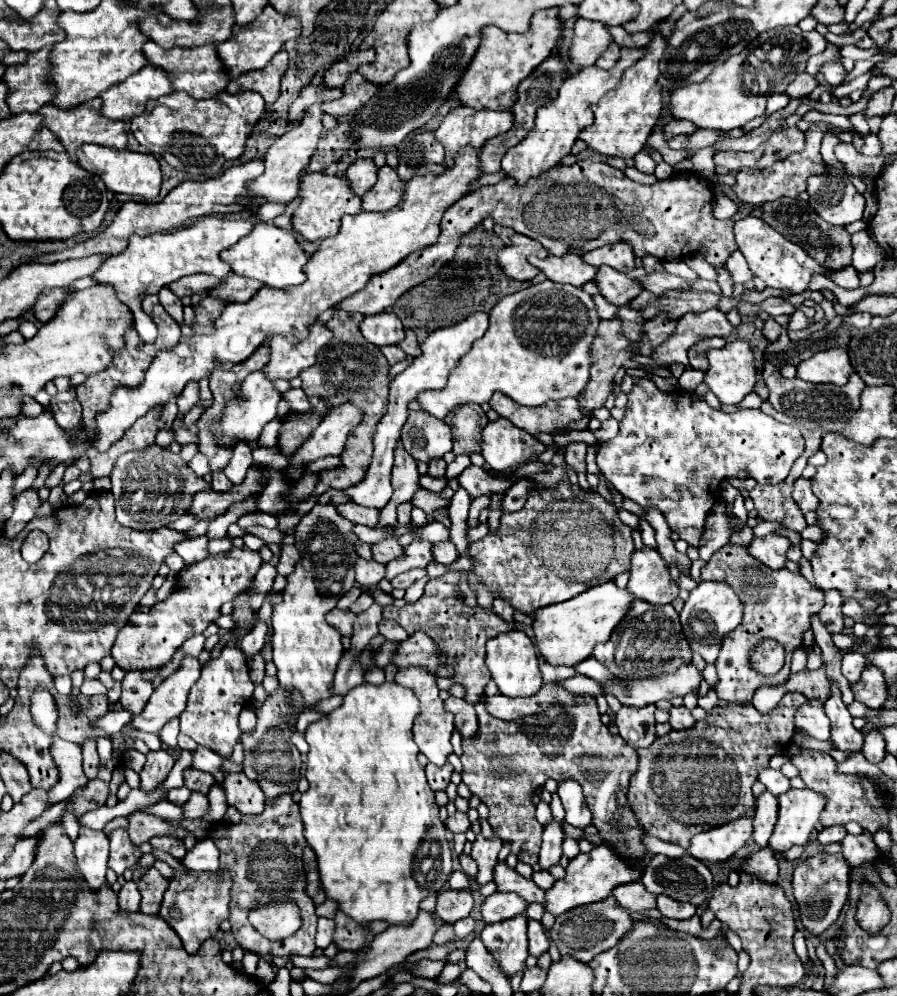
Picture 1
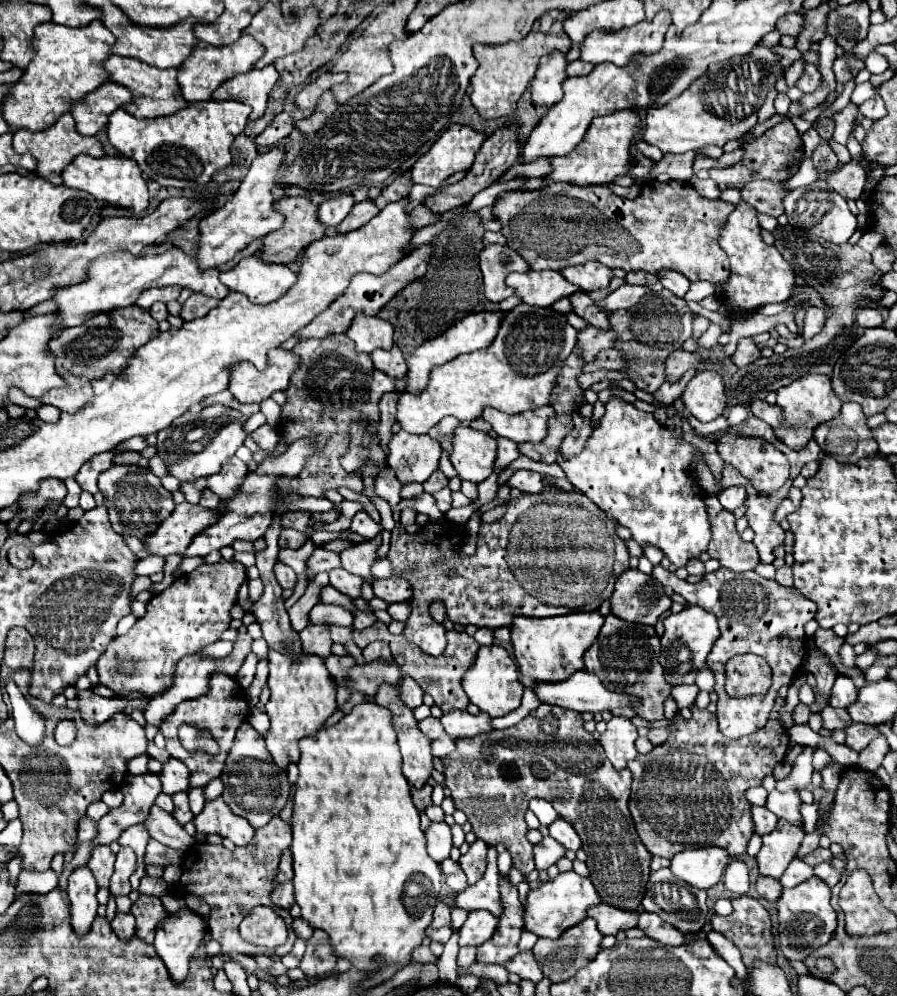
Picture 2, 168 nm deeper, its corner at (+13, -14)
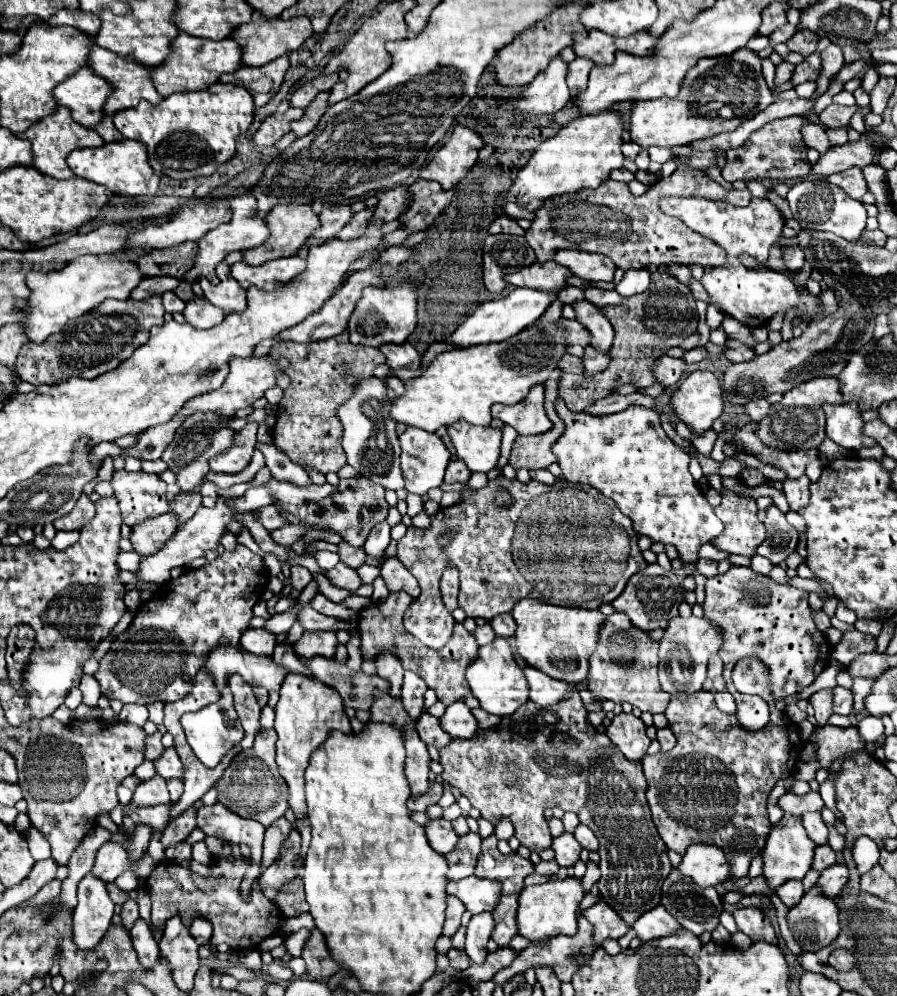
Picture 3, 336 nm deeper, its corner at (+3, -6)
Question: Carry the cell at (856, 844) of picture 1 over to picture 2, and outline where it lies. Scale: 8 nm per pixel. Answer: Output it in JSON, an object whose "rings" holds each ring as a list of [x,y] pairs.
{"rings":[[[833,858],[831,862],[823,862],[823,864],[815,866],[815,876],[817,876],[819,880],[823,880],[829,888],[833,888],[833,886],[839,882],[843,870],[845,870],[845,860]]]}

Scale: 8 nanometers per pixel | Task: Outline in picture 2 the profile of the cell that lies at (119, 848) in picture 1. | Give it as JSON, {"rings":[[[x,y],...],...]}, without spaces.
{"rings":[[[97,846],[93,850],[87,866],[93,872],[99,888],[107,888],[107,882],[109,882],[113,870],[115,870],[113,864],[115,864],[115,854],[111,852],[109,846]]]}

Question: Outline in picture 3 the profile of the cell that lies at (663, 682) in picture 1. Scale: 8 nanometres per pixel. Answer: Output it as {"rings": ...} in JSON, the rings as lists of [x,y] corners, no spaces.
{"rings":[[[527,666],[525,670],[525,678],[529,682],[529,694],[531,700],[541,706],[541,708],[549,708],[557,702],[561,702],[561,698],[565,694],[571,692],[579,692],[579,684],[565,684],[565,682],[557,682],[553,678],[549,678],[547,674],[541,674],[539,670],[533,670],[531,666]]]}

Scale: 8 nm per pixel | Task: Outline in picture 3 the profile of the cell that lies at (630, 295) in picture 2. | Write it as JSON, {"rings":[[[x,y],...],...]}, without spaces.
{"rings":[[[587,288],[585,298],[601,308],[609,306],[609,304],[621,304],[621,300],[623,300],[623,296],[617,290],[601,290],[601,288]]]}

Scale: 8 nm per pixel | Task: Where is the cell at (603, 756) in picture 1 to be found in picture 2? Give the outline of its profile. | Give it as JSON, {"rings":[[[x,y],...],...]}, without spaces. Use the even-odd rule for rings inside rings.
{"rings":[[[539,704],[525,720],[517,726],[505,730],[493,730],[475,738],[463,738],[457,742],[455,754],[441,758],[445,786],[451,790],[451,798],[455,800],[455,808],[463,810],[473,826],[477,838],[487,842],[489,846],[505,844],[509,854],[513,856],[513,864],[521,870],[521,874],[529,874],[533,864],[533,844],[528,841],[525,812],[529,808],[531,798],[549,800],[557,814],[571,822],[575,832],[583,838],[583,850],[587,852],[587,868],[591,872],[591,882],[601,896],[601,902],[615,906],[619,910],[641,912],[641,900],[645,896],[645,886],[651,874],[651,854],[643,846],[641,838],[635,832],[631,812],[627,808],[631,794],[631,772],[629,768],[615,770],[609,762],[603,746],[583,728],[583,720],[579,712],[563,710],[559,706]],[[471,798],[483,798],[479,804],[471,804]]]}

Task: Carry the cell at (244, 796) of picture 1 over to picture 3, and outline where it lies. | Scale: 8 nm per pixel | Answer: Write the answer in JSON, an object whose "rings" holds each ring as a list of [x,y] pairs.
{"rings":[[[211,804],[211,806],[201,806],[197,812],[197,826],[207,834],[207,836],[217,836],[225,842],[245,842],[251,846],[251,870],[247,872],[247,876],[241,882],[241,890],[243,894],[247,894],[251,890],[251,884],[257,876],[261,876],[259,872],[259,860],[261,860],[261,844],[263,844],[263,832],[265,826],[249,820],[249,818],[241,818],[235,812],[231,812],[229,808],[225,808],[223,804]]]}

